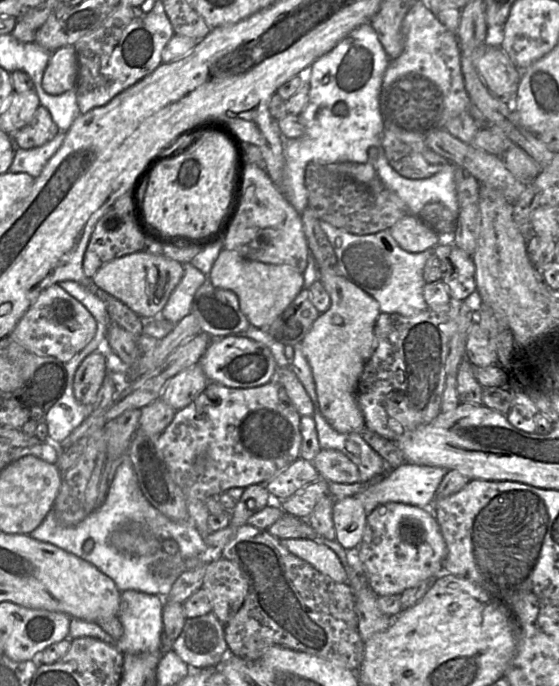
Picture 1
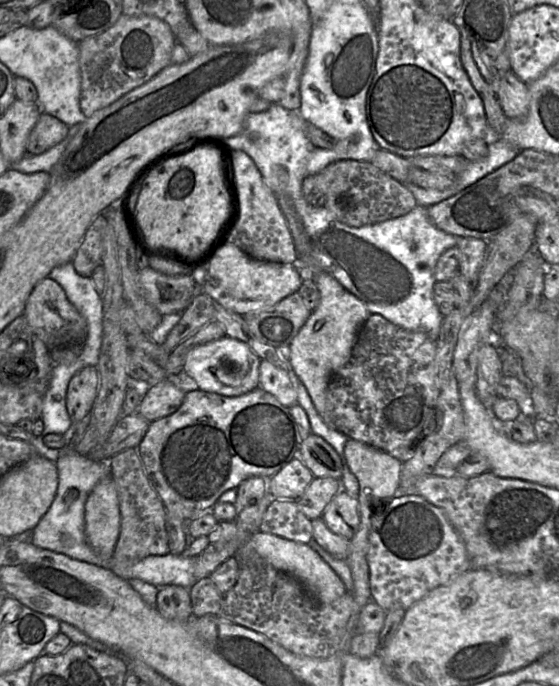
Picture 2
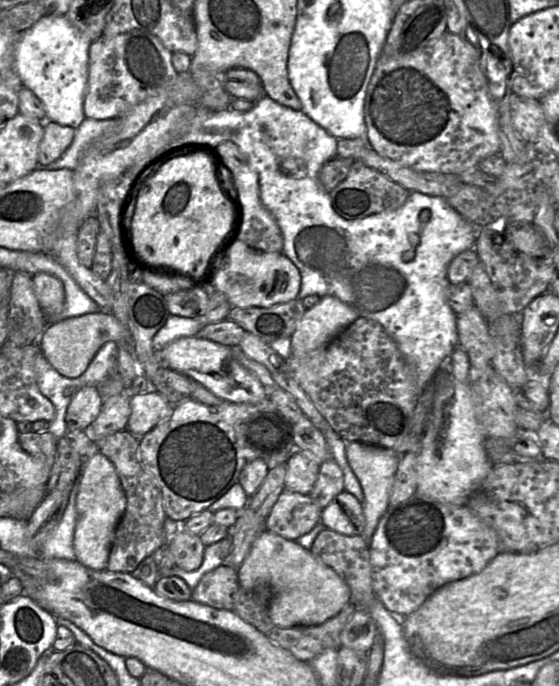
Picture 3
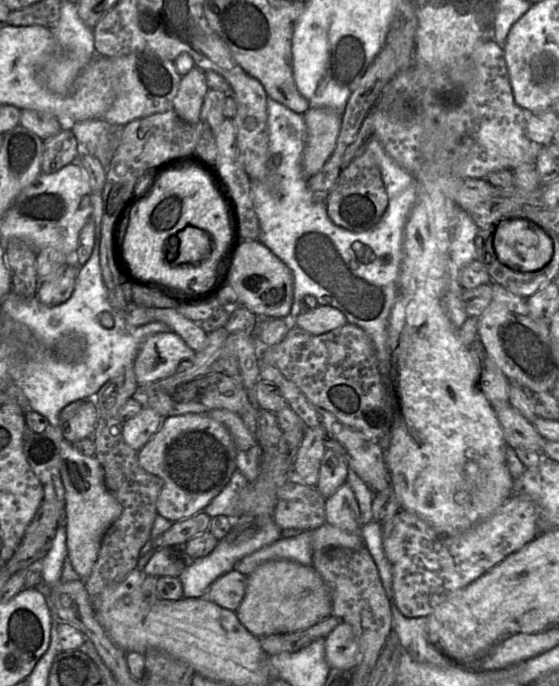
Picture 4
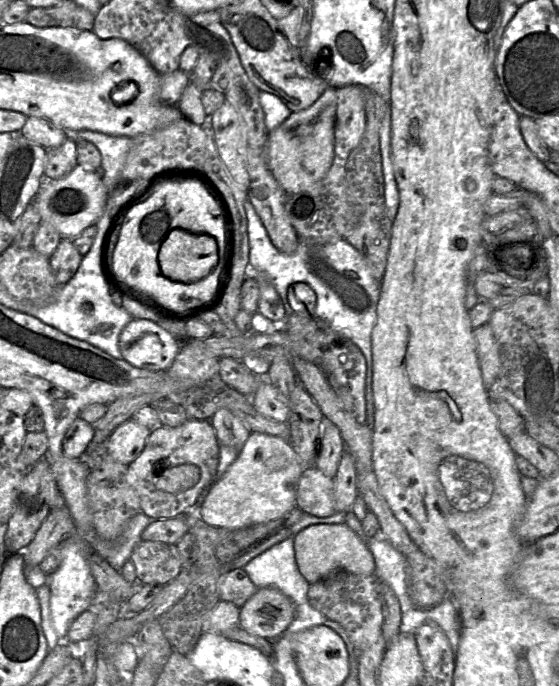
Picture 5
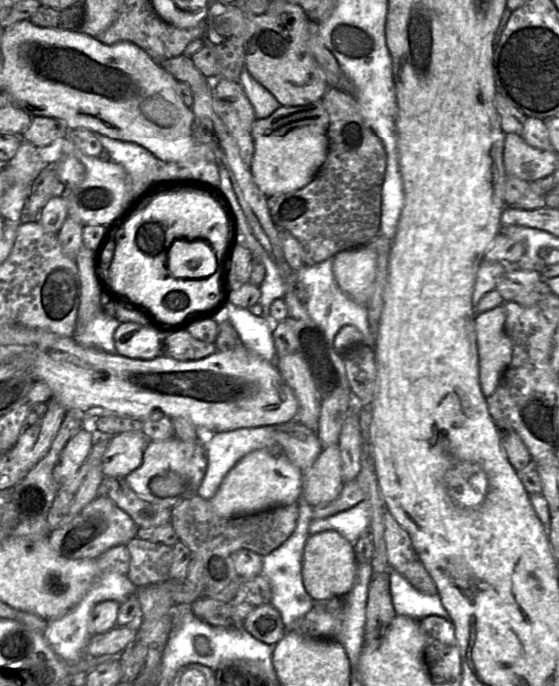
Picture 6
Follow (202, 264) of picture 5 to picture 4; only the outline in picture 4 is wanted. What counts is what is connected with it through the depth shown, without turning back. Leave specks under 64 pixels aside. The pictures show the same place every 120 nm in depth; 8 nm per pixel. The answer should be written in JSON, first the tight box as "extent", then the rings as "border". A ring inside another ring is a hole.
{"extent":[173,226,212,266],"border":[[[188,226],[180,230],[176,237],[179,241],[176,258],[173,266],[181,264],[200,265],[205,262],[212,252],[212,238],[202,229]]]}

